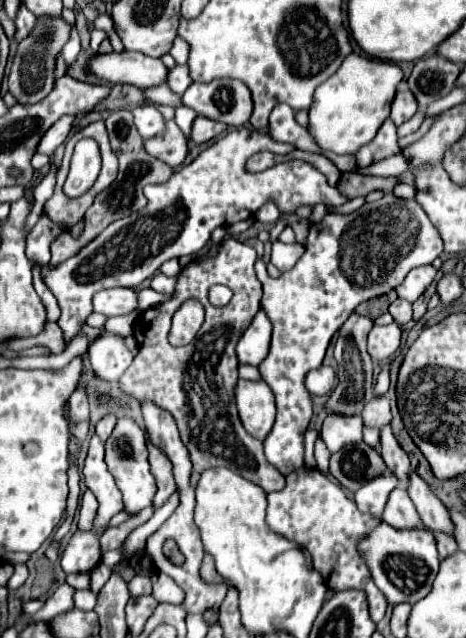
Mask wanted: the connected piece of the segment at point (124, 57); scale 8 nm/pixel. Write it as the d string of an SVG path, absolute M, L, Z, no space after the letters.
M134 51L96 55L88 69L108 83L130 83L140 89L150 89L166 83L168 69L160 59L146 57Z

